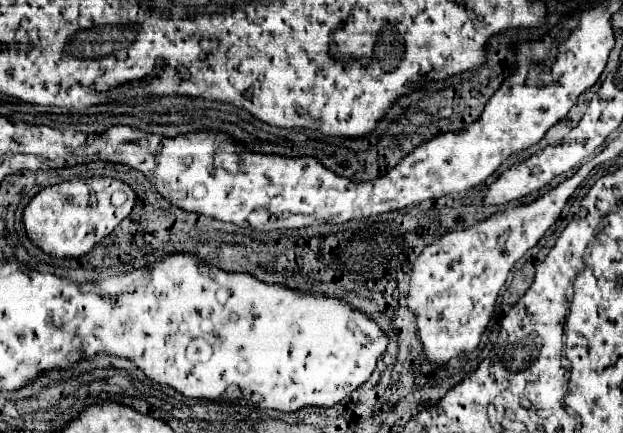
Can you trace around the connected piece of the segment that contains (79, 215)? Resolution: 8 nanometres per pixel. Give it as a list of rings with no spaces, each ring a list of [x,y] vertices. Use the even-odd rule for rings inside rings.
[[[110,177],[72,179],[60,185],[42,189],[24,209],[22,223],[26,237],[44,253],[56,259],[80,259],[96,243],[114,231],[114,227],[126,219],[134,207],[134,191]]]

